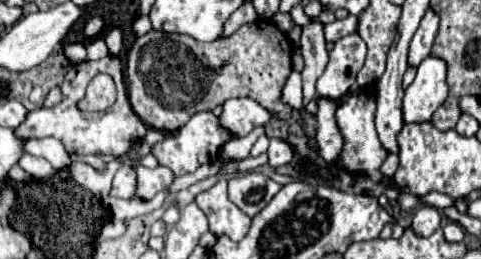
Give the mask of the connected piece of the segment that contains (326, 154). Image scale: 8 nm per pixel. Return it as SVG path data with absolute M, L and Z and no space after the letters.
M317 97L315 101L319 105L319 111L315 115L317 117L317 133L315 133L317 147L321 157L327 163L333 163L343 143L341 133L337 131L337 125L335 125L335 111L339 107L339 102L335 99L323 99L323 97Z

